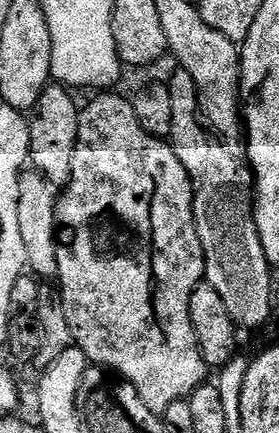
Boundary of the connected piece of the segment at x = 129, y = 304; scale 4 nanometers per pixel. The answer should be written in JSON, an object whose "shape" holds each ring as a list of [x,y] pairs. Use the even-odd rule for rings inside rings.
{"shape":[[[99,93],[95,100],[92,101],[88,107],[84,106],[79,113],[80,119],[80,131],[77,133],[77,145],[76,153],[73,155],[73,169],[72,177],[68,181],[67,185],[62,188],[61,194],[58,196],[55,204],[56,211],[56,225],[58,227],[58,243],[56,245],[57,253],[57,283],[59,283],[59,291],[61,296],[61,302],[63,304],[63,312],[65,317],[69,321],[71,326],[71,338],[74,346],[77,346],[83,350],[85,357],[90,361],[96,368],[106,369],[108,372],[114,373],[116,371],[120,380],[126,381],[134,385],[137,389],[138,396],[141,397],[142,401],[145,402],[145,407],[149,409],[154,415],[162,416],[166,409],[172,405],[173,401],[188,398],[192,392],[196,390],[203,382],[208,378],[209,368],[207,363],[204,361],[203,354],[199,349],[199,342],[197,341],[196,331],[193,329],[192,313],[191,313],[191,297],[193,292],[199,287],[199,284],[204,282],[206,261],[204,257],[203,247],[201,245],[201,239],[198,229],[196,229],[196,219],[193,213],[193,205],[195,204],[195,193],[196,187],[191,179],[190,173],[185,169],[185,165],[181,165],[181,161],[177,157],[177,153],[171,148],[170,142],[153,137],[149,133],[145,133],[145,129],[141,129],[141,121],[137,121],[137,113],[133,113],[133,105],[131,104],[130,98],[125,94],[123,95],[107,95],[111,93]]]}

